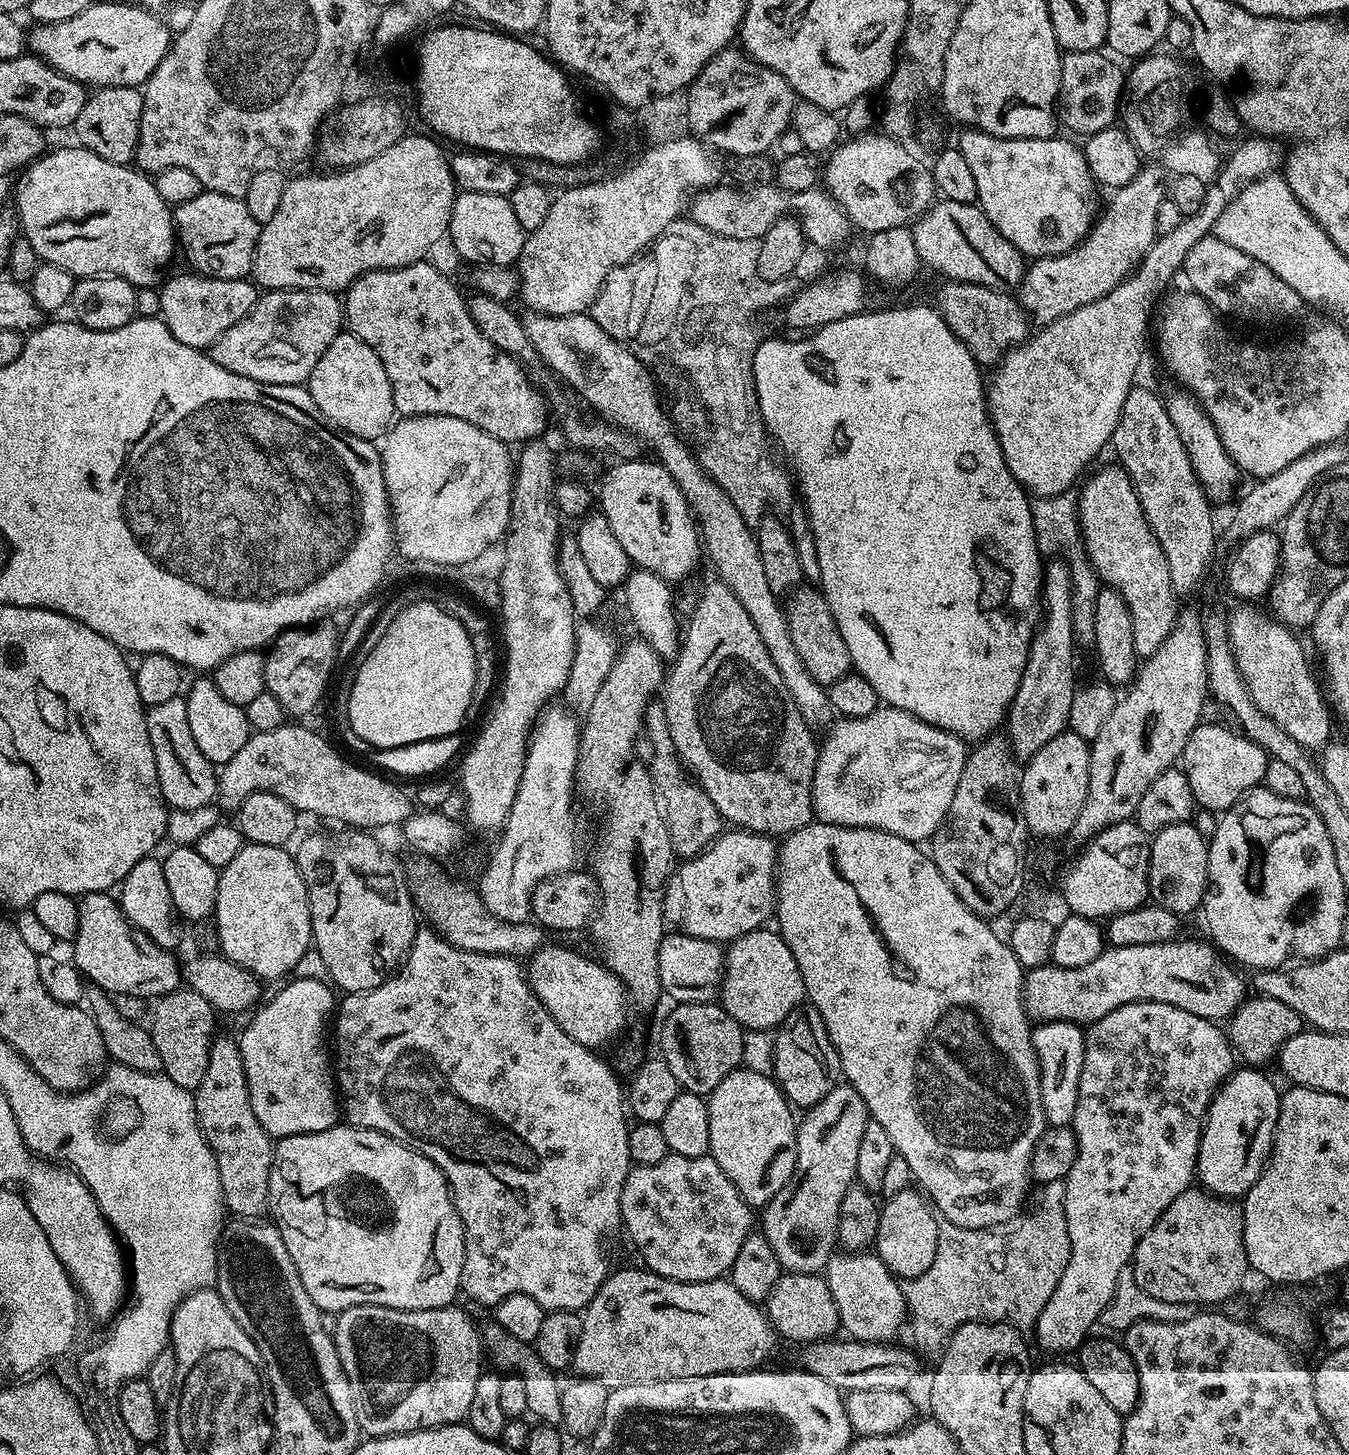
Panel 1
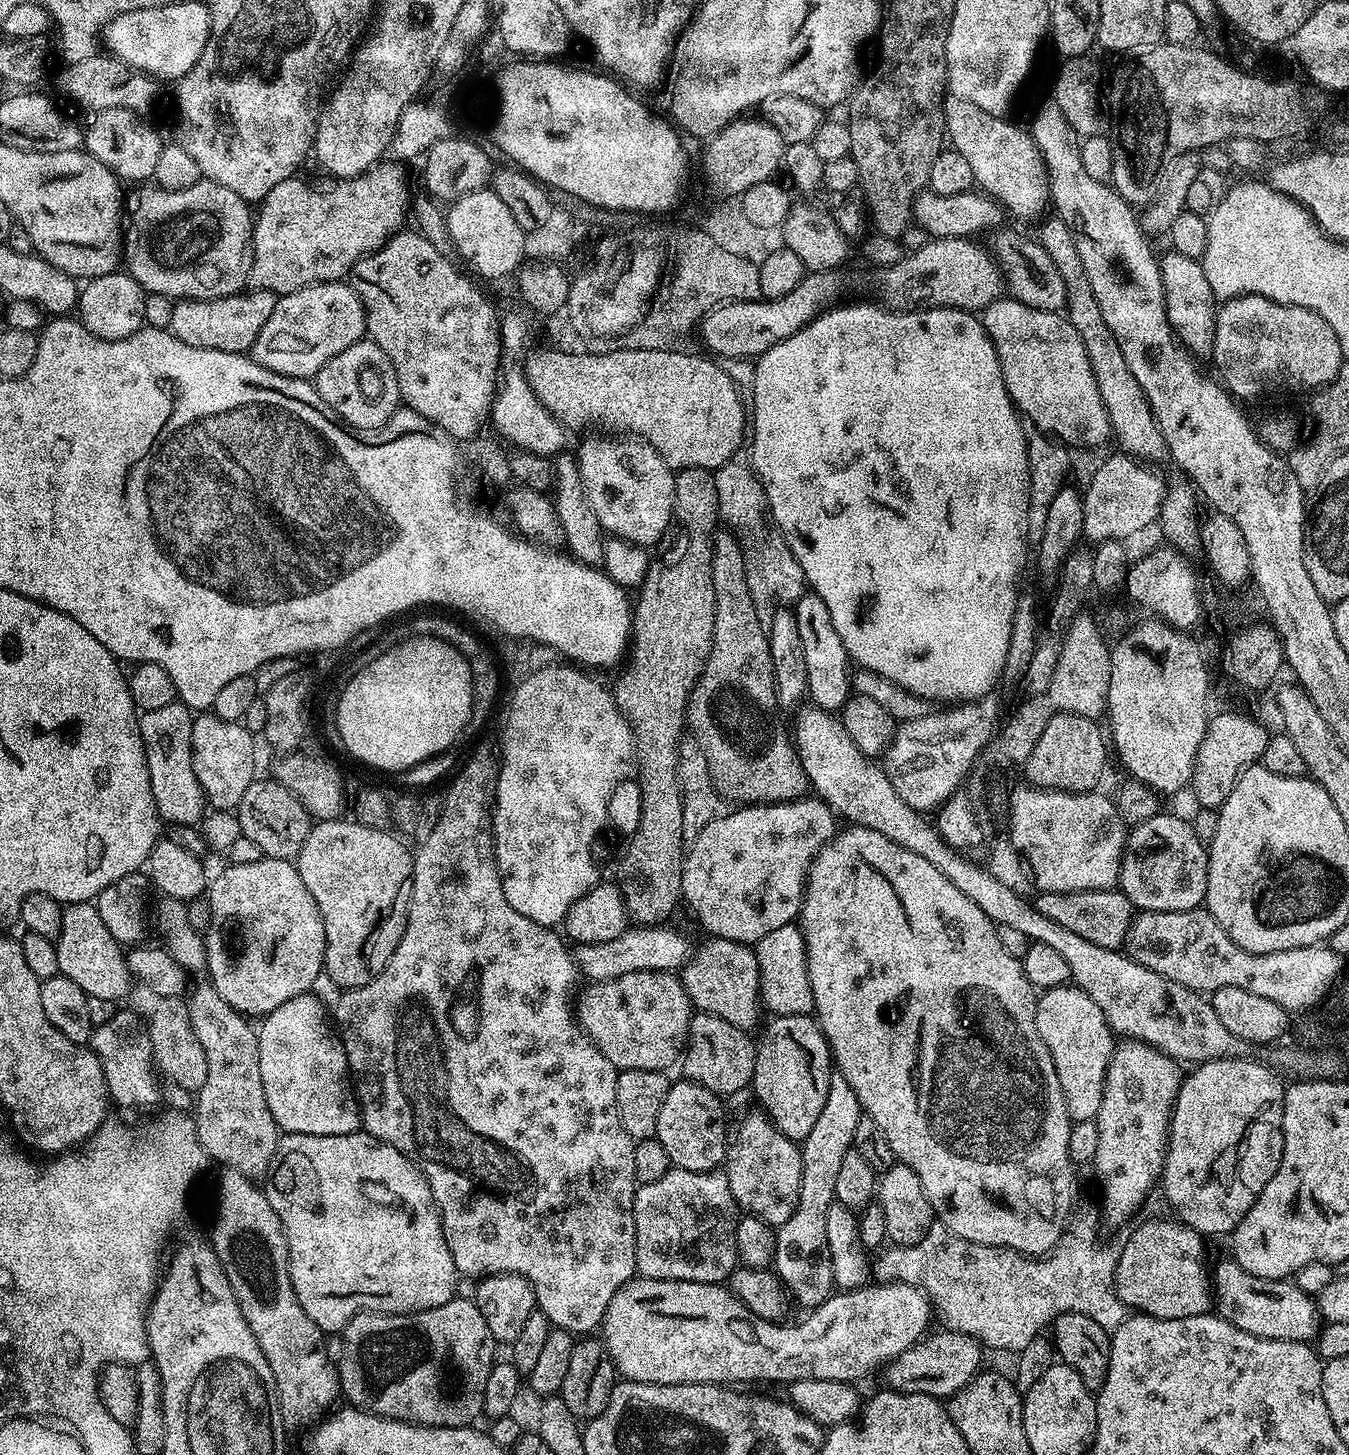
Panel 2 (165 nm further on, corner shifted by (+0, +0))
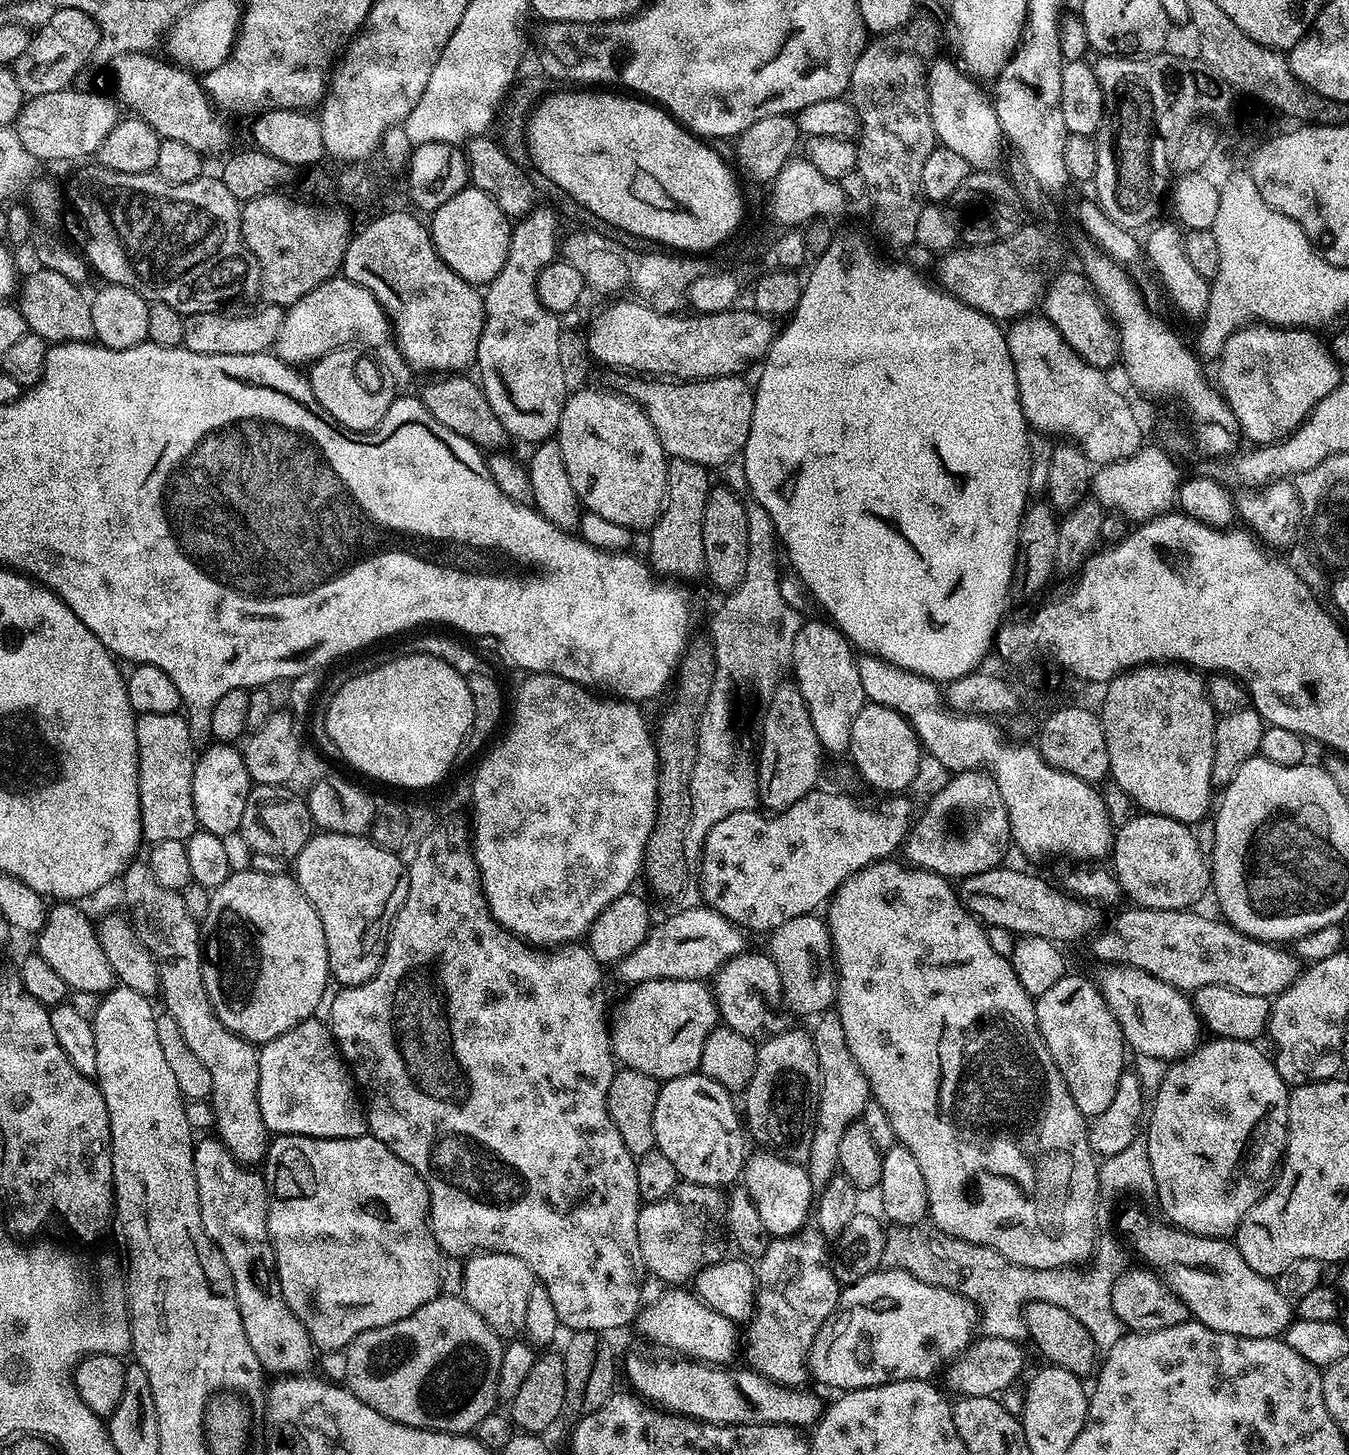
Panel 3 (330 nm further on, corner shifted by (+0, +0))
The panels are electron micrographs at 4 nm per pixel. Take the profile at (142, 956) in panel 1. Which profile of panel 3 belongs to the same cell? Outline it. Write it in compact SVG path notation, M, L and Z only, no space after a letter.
M56 902L48 909L48 917L42 930L35 937L38 955L50 962L62 982L68 984L72 992L90 990L101 994L111 992L114 977L110 962L106 962L106 954L96 937L96 925L86 913L72 902Z

